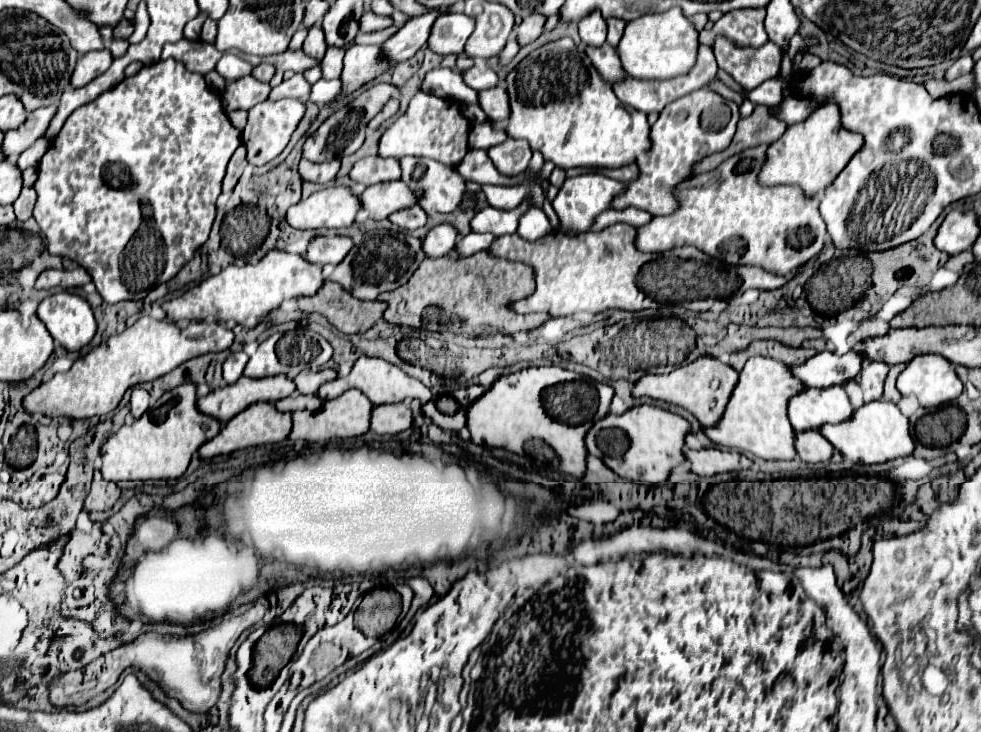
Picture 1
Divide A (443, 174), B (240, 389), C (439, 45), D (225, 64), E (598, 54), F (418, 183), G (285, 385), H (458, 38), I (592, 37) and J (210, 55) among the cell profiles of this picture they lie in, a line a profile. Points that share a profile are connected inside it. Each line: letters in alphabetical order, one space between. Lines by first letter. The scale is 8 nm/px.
A F
B G
C H
D
E
I
J

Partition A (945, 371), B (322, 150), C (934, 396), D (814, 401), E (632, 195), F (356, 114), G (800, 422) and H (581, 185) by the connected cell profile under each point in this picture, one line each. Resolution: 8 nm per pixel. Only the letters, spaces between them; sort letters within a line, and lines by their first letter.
A C
B F
D G
E
H

